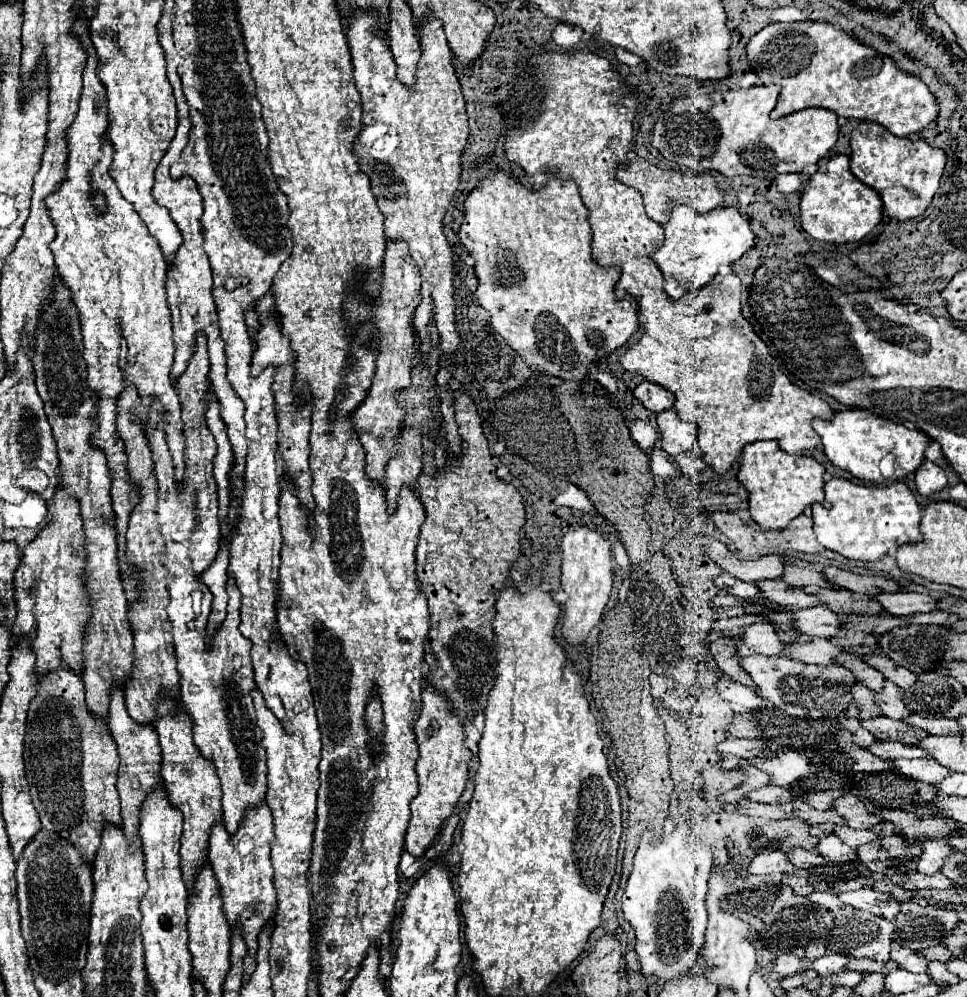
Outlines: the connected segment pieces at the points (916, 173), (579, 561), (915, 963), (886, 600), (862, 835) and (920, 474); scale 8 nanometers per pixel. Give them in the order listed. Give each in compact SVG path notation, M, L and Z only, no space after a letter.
M865 121L851 133L851 171L865 185L873 187L883 199L887 217L907 221L919 217L939 189L947 155L939 147L927 145L921 137L895 137L879 123Z
M577 525L565 533L561 551L563 551L561 583L563 583L563 591L569 595L563 613L563 637L571 645L579 645L587 639L589 631L599 623L599 617L611 595L611 587L613 587L611 539L601 529L589 525Z
M893 949L891 951L891 959L895 959L895 963L899 967L905 967L907 971L915 971L915 973L925 973L927 971L927 959L913 953L911 949Z
M879 593L877 595L879 603L883 605L885 611L899 615L899 617L909 617L917 613L931 613L937 609L937 599L931 595L923 593Z
M837 827L835 833L851 847L859 847L863 843L871 843L871 841L879 841L879 837L873 833L873 831L853 831L847 829L847 827Z
M925 459L921 463L921 467L915 471L915 485L917 485L917 491L927 497L927 495L943 489L947 485L947 477L937 463Z

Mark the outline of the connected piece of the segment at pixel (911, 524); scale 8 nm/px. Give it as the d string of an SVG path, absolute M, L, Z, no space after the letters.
M833 475L825 483L825 505L813 503L811 509L817 541L847 559L875 561L903 543L921 541L919 503L905 481L869 485L857 479Z

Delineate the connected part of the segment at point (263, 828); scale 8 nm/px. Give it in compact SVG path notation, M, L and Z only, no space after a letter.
M267 803L257 807L249 807L243 813L243 821L239 823L237 833L229 833L225 829L223 819L219 819L211 827L209 837L209 861L219 875L219 889L223 891L223 909L227 909L227 921L231 925L239 923L243 927L243 937L247 941L245 955L245 981L255 969L257 955L257 935L261 927L275 915L277 899L273 887L273 869L271 869L271 837L273 837L273 815Z

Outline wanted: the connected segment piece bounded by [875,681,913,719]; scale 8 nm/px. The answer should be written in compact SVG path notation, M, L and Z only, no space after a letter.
M887 681L885 691L877 693L875 701L877 701L881 713L885 717L891 717L891 719L905 719L905 717L909 717L913 713L905 705L905 695L901 693L901 689L895 683L891 683L891 681Z

